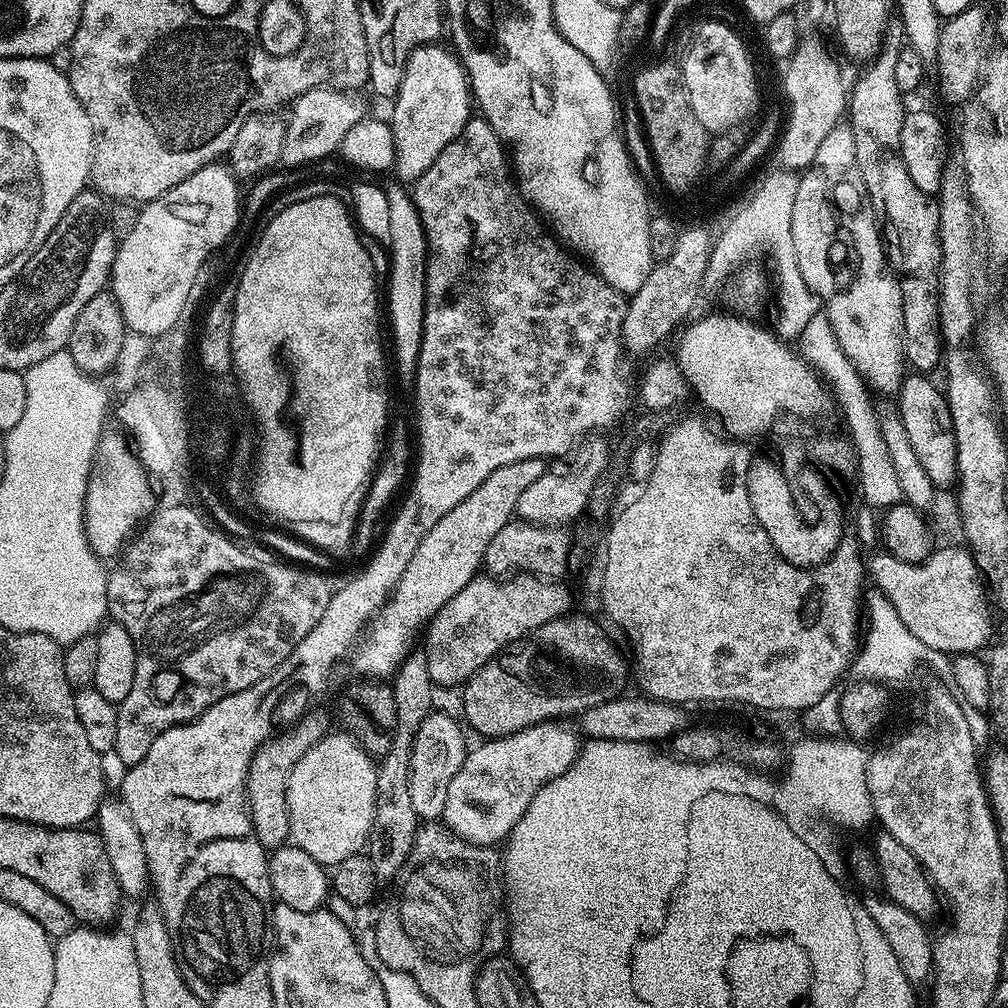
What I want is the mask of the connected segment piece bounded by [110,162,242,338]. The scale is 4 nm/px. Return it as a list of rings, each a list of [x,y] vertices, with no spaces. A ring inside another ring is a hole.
[[[213,162],[207,164],[202,170],[198,170],[194,174],[190,174],[190,178],[186,178],[178,186],[174,186],[165,196],[160,196],[156,200],[149,200],[143,205],[144,208],[140,212],[140,217],[132,224],[132,229],[128,233],[123,233],[122,239],[119,241],[116,258],[112,263],[112,274],[110,277],[110,291],[118,302],[118,306],[122,310],[122,318],[124,319],[125,329],[137,332],[140,336],[154,336],[160,338],[164,332],[173,331],[181,323],[180,315],[185,315],[184,300],[189,298],[189,285],[192,284],[192,277],[196,274],[197,265],[209,262],[210,254],[215,248],[220,248],[228,240],[228,235],[236,228],[236,223],[242,220],[242,192],[236,189],[238,185],[237,177],[233,176],[231,171],[223,163]]]

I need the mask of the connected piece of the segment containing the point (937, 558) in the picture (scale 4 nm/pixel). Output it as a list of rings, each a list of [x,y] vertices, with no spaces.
[[[937,547],[924,559],[923,564],[907,564],[887,554],[874,557],[872,564],[870,560],[871,583],[873,580],[875,587],[892,603],[894,610],[898,610],[898,618],[906,622],[906,630],[910,630],[910,634],[914,634],[914,638],[918,638],[918,642],[922,642],[933,653],[976,654],[980,652],[979,648],[994,636],[992,616],[988,613],[987,602],[984,601],[985,585],[979,571],[974,570],[969,563],[969,553],[964,552],[959,552],[956,548]]]

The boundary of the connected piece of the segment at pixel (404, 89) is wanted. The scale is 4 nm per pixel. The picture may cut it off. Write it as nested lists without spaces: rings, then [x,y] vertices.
[[[433,42],[412,51],[404,67],[402,86],[396,91],[395,97],[391,101],[393,104],[390,123],[396,151],[394,172],[401,176],[401,178],[399,177],[401,181],[415,182],[422,174],[426,174],[426,170],[430,170],[430,162],[434,162],[434,158],[438,158],[438,154],[442,154],[442,150],[446,150],[446,146],[451,140],[458,138],[462,126],[466,126],[466,122],[470,118],[470,112],[468,112],[470,85],[464,66],[447,47],[444,49],[439,48],[440,46],[439,43]]]

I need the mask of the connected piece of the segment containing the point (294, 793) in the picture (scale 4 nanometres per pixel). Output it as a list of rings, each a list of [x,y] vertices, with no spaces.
[[[337,730],[336,733],[325,734],[321,736],[320,741],[314,746],[310,746],[310,750],[306,750],[306,754],[302,754],[302,758],[298,758],[298,762],[294,766],[294,770],[290,770],[290,778],[286,786],[286,806],[290,814],[290,840],[293,845],[302,850],[306,850],[306,854],[310,854],[310,858],[314,858],[319,864],[325,866],[335,866],[341,864],[346,858],[357,855],[367,845],[368,835],[372,829],[374,822],[374,806],[376,805],[376,764],[373,757],[367,756],[360,748],[359,744],[353,736],[348,735],[343,730]]]

